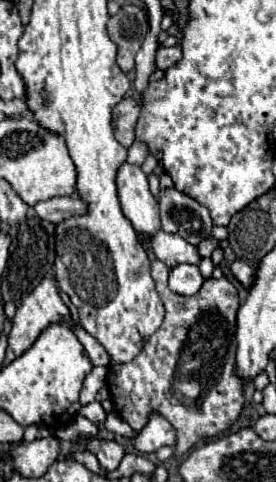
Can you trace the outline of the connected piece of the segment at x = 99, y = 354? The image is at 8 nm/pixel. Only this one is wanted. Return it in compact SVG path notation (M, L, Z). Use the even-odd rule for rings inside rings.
M75 326L73 332L79 338L79 342L85 346L85 352L87 352L93 366L109 366L109 356L105 352L105 348L93 336L85 334L85 330L81 326Z

